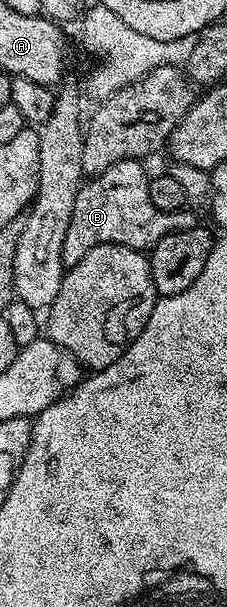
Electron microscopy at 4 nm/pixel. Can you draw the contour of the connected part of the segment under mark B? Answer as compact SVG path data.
M122 161L105 167L105 171L84 180L79 187L76 203L73 206L69 229L65 232L61 259L64 266L81 263L89 251L98 245L124 245L130 249L149 251L165 235L178 229L194 229L197 225L196 214L190 211L166 213L157 211L149 199L149 173L143 170L144 162Z

